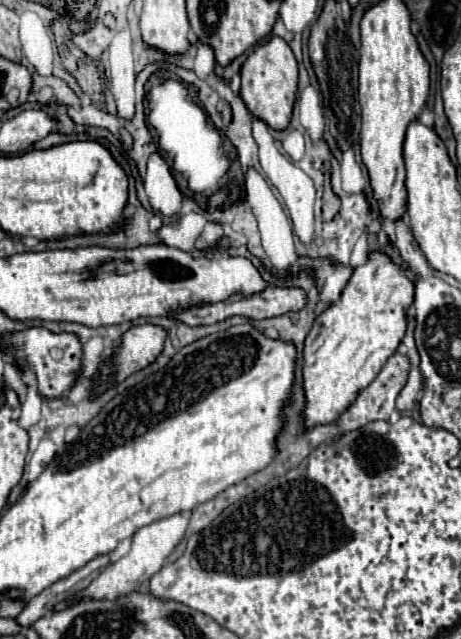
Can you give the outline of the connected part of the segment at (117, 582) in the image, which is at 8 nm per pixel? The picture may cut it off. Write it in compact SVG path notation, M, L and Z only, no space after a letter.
M174 514L170 518L162 518L156 520L144 528L140 528L134 534L134 542L132 542L132 550L122 556L120 560L112 562L86 590L82 590L84 598L96 598L96 600L116 600L118 596L124 596L126 592L136 590L138 586L142 586L142 582L150 580L166 562L166 558L170 556L170 552L174 550L174 546L182 540L184 532L188 526L188 518L184 514Z

